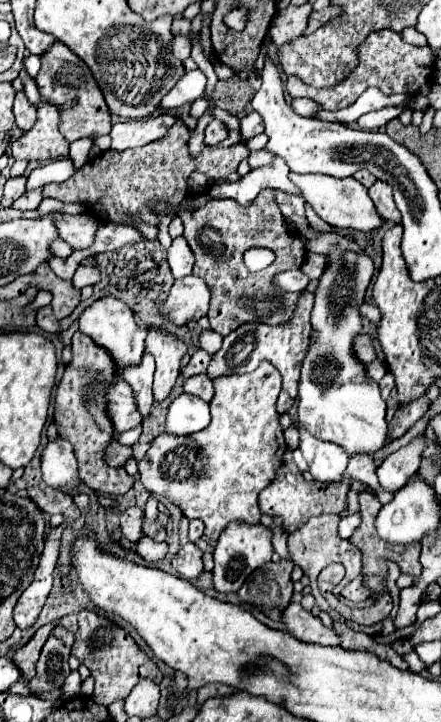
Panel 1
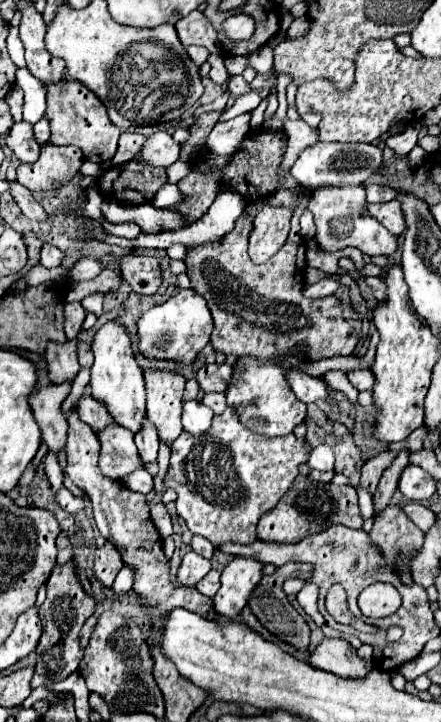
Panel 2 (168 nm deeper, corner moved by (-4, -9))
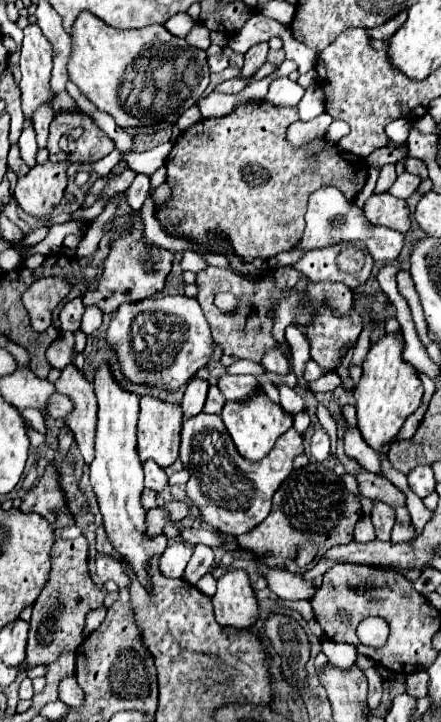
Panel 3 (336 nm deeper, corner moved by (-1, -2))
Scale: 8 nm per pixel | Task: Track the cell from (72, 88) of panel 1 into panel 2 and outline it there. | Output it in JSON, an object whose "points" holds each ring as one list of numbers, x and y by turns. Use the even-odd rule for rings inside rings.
{"points":[[64,78,56,84,48,84,46,100,48,100,46,118,48,118,50,128,52,128,52,136,50,136,52,144,56,144,56,146,74,144,84,152,86,160,98,162,98,164,102,164,114,156,120,128,116,128,110,122,104,104,100,102,100,98,92,90,88,90,78,80]]}

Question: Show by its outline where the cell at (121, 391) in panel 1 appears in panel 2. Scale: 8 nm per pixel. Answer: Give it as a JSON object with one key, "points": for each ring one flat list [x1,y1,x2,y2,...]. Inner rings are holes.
{"points":[[82,396,82,398,78,400,76,408,78,408,80,418,84,418,84,422,88,422,96,432,98,432,98,430,104,430,104,428,110,426,110,424,116,424,116,422,112,420,112,414,108,412,108,408,106,408,100,400,96,400,96,398,92,398,92,396]]}

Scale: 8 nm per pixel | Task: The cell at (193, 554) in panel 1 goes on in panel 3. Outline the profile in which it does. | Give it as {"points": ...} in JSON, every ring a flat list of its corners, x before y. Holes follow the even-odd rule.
{"points":[[183,543,169,545,159,561,161,575,171,577,171,579,179,579,187,567,191,555,193,555,193,549,189,545,183,545]]}

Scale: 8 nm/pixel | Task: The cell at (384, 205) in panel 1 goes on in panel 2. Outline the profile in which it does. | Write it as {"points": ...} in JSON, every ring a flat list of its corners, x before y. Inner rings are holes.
{"points":[[390,200,390,202,384,202,384,204,370,204,368,210,370,210,370,214,372,214,380,224,384,224,394,236,400,236,400,234,406,230,404,214,402,214,402,210,400,210,400,202,398,202,398,200]]}

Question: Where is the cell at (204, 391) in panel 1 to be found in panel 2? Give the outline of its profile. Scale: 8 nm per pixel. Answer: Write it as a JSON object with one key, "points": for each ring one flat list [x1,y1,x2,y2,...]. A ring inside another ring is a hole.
{"points":[[208,392,202,396,202,404,212,408,214,414,222,414,226,410,226,396,222,392]]}

